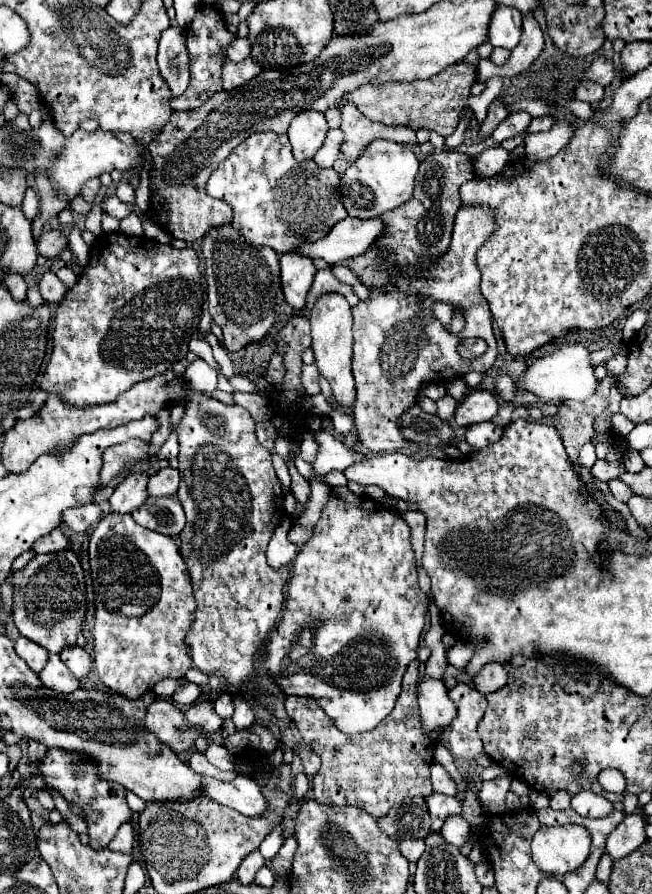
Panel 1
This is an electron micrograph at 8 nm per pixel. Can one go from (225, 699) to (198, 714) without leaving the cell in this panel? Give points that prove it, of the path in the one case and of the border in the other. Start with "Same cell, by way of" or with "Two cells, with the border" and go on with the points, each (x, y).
Two cells, with the border (213, 699), (214, 708), (217, 712), (217, 715), (219, 715), (219, 717), (221, 717), (221, 719), (224, 720)

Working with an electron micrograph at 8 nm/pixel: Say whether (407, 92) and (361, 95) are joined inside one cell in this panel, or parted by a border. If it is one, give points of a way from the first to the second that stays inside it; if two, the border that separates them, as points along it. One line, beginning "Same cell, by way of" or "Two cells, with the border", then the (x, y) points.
Same cell, by way of (387, 104)

